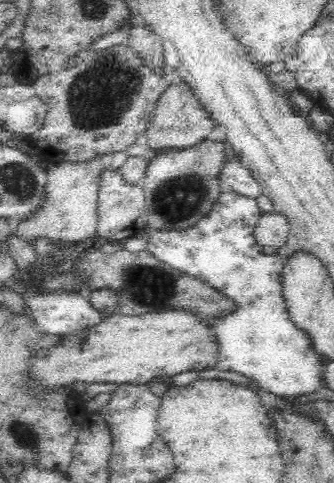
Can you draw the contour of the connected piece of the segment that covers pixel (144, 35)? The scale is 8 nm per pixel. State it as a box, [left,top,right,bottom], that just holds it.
[126,23,165,69]

